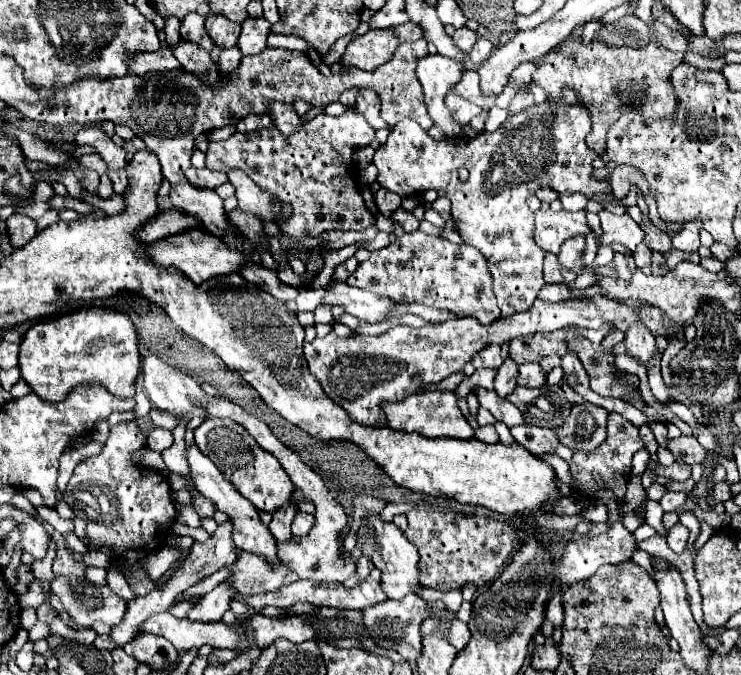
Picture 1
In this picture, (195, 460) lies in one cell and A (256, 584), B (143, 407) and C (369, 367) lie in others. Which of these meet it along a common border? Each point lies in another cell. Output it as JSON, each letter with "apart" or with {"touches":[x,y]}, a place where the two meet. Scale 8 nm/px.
{"A":{"touches":[262,557]},"B":"apart","C":"apart"}

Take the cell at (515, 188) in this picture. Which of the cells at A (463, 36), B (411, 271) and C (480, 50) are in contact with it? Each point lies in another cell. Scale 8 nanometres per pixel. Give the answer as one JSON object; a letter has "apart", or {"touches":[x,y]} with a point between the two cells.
{"A":"apart","B":{"touches":[489,274]},"C":"apart"}

